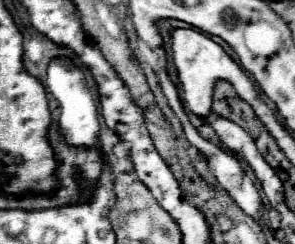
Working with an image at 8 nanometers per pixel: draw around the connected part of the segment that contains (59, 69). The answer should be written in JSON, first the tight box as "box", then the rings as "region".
{"box":[46,60,98,150],"region":[[[52,60],[48,66],[48,78],[46,78],[46,86],[52,86],[50,92],[52,96],[60,102],[60,118],[58,118],[58,126],[60,126],[60,134],[64,138],[66,146],[84,146],[88,150],[98,148],[98,112],[96,112],[96,102],[90,96],[84,76],[78,68],[64,64],[64,60]]]}

